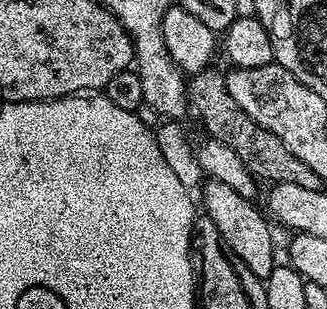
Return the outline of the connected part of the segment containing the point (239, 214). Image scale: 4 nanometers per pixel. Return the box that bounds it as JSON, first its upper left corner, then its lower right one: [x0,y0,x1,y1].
[202,179,276,278]

